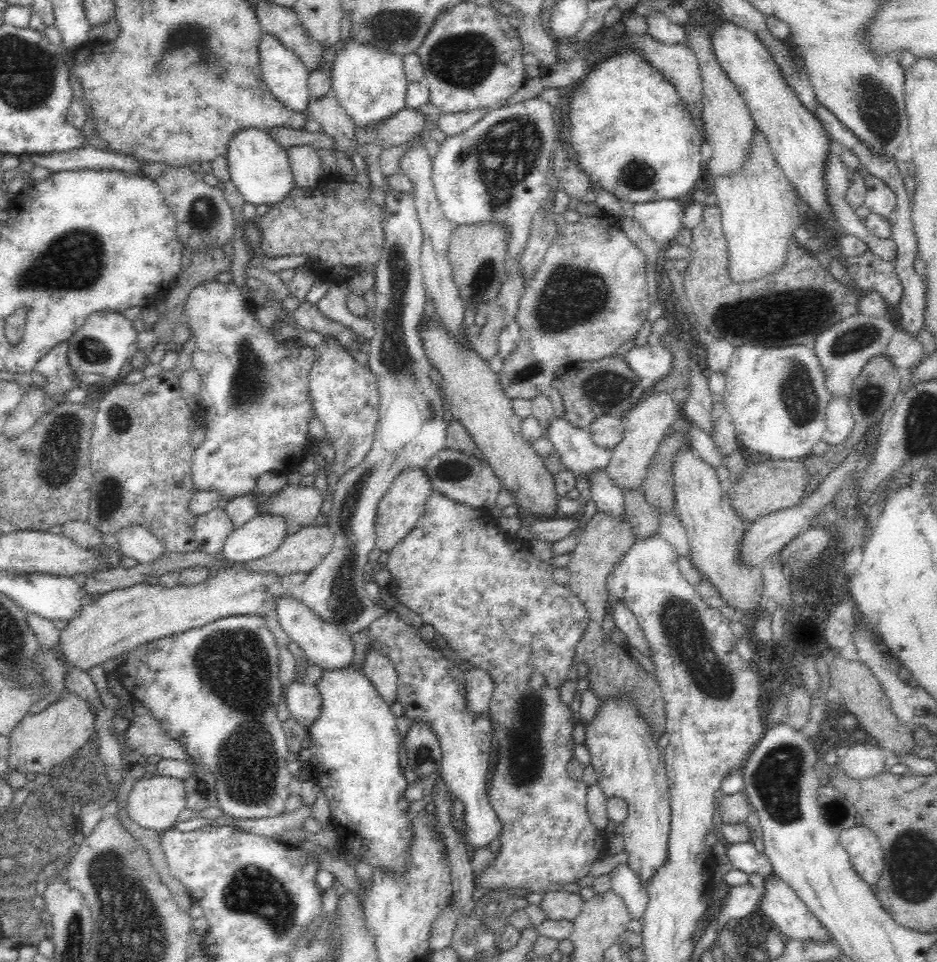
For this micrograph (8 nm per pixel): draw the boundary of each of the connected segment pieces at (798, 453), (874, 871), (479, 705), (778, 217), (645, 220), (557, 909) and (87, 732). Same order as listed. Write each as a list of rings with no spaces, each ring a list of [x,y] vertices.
[[[745,343],[735,348],[729,363],[724,373],[722,400],[736,427],[741,448],[752,451],[755,456],[762,452],[780,460],[800,459],[810,453],[825,431],[826,410],[831,402],[822,365],[812,346],[762,347]]]
[[[861,825],[842,830],[838,837],[839,843],[848,851],[858,876],[874,888],[884,866],[884,853],[876,833]]]
[[[481,668],[465,672],[465,706],[474,716],[489,712],[494,683],[491,676]]]
[[[758,128],[753,130],[753,138],[747,150],[745,163],[742,163],[741,167],[731,175],[718,175],[711,180],[711,183],[714,185],[714,192],[718,198],[717,205],[720,207],[722,230],[726,235],[728,247],[730,247],[729,274],[731,280],[739,284],[752,282],[752,280],[760,280],[764,276],[778,272],[778,269],[786,264],[785,254],[789,240],[802,221],[800,221],[800,210],[798,210],[797,193],[777,165],[769,142],[762,131]]]
[[[660,199],[633,203],[632,217],[662,248],[674,242],[683,226],[684,200]]]
[[[546,892],[539,904],[542,911],[546,911],[549,919],[573,921],[582,910],[584,898],[580,894],[560,892]]]
[[[67,692],[58,701],[52,701],[41,712],[30,713],[11,730],[9,757],[7,763],[9,771],[18,770],[27,773],[48,774],[66,758],[74,756],[94,734],[94,718],[96,711],[90,707],[86,699],[82,699],[75,692]]]

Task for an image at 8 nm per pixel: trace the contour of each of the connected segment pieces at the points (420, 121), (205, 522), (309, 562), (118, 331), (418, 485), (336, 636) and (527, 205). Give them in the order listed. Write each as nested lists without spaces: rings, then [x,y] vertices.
[[[405,107],[374,126],[355,126],[354,133],[358,145],[372,143],[382,148],[390,148],[412,140],[414,136],[418,136],[418,132],[423,133],[427,122],[422,113]]]
[[[224,507],[213,508],[197,516],[193,539],[197,542],[198,550],[217,556],[234,529],[234,523]]]
[[[308,525],[286,536],[275,552],[240,565],[280,577],[297,572],[308,574],[326,558],[332,548],[333,534],[328,525]]]
[[[106,310],[94,312],[67,341],[68,363],[78,373],[91,372],[100,374],[106,379],[120,381],[133,355],[139,351],[137,336],[133,322],[126,320],[121,313]]]
[[[408,467],[394,478],[386,494],[380,499],[374,522],[376,548],[388,553],[392,552],[403,536],[409,534],[424,512],[425,502],[433,493],[432,483],[424,471],[424,467]]]
[[[292,595],[278,598],[274,609],[277,612],[277,620],[288,634],[289,640],[294,641],[302,649],[308,661],[314,662],[323,670],[340,670],[340,668],[352,664],[354,644],[348,631],[322,620],[305,604],[302,604],[301,600]]]
[[[538,96],[488,111],[468,130],[447,136],[439,146],[439,152],[432,158],[432,180],[440,210],[454,226],[490,221],[506,223],[508,233],[510,233],[506,240],[508,243],[505,261],[508,265],[506,278],[520,272],[521,254],[526,239],[529,238],[529,228],[534,213],[541,207],[542,201],[550,192],[551,156],[555,147],[552,109],[553,107],[548,102]]]

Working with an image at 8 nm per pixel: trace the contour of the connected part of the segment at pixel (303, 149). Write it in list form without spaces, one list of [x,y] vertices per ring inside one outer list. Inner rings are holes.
[[[310,145],[292,146],[286,149],[295,186],[302,189],[313,189],[322,178],[323,168],[319,152]]]

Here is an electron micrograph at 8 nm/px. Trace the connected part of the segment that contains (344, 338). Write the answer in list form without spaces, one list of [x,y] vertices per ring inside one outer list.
[[[302,302],[292,315],[295,322],[308,331],[315,331],[326,338],[337,338],[342,345],[348,346],[351,350],[358,350],[361,347],[354,342],[356,335],[352,333],[352,329],[324,316],[316,303]]]

